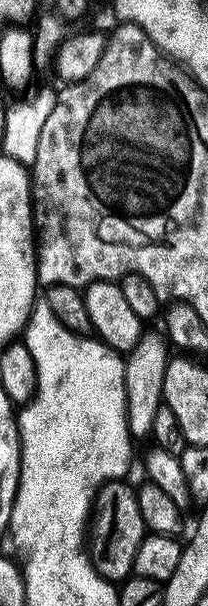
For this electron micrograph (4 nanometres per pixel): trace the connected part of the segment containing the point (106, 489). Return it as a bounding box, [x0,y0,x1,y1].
[88,481,147,581]

